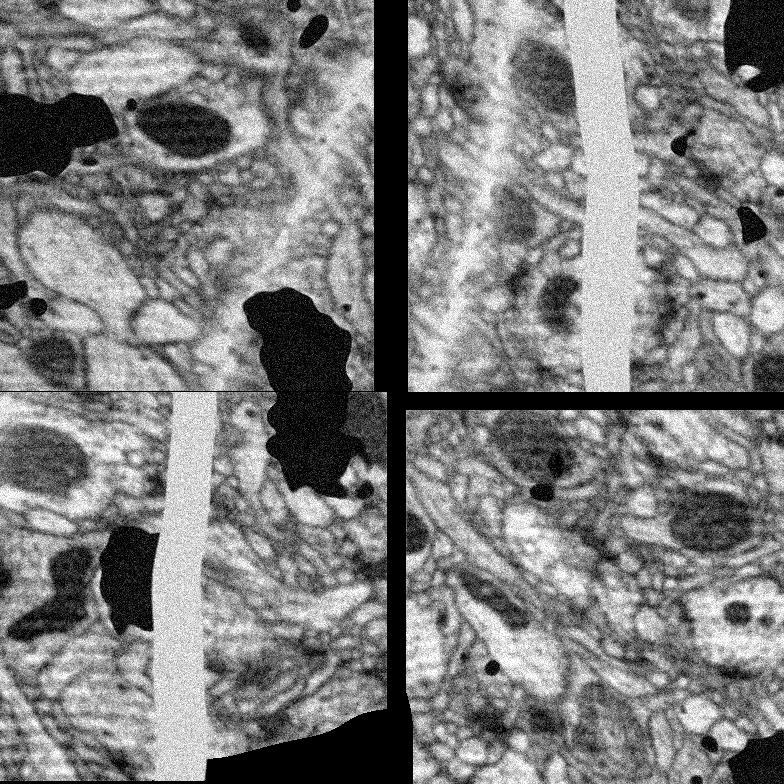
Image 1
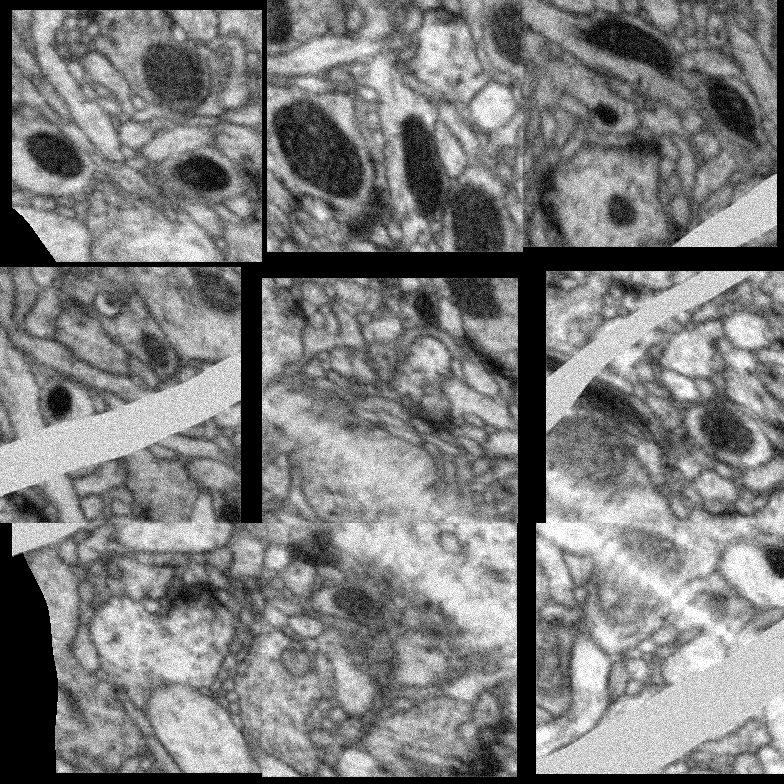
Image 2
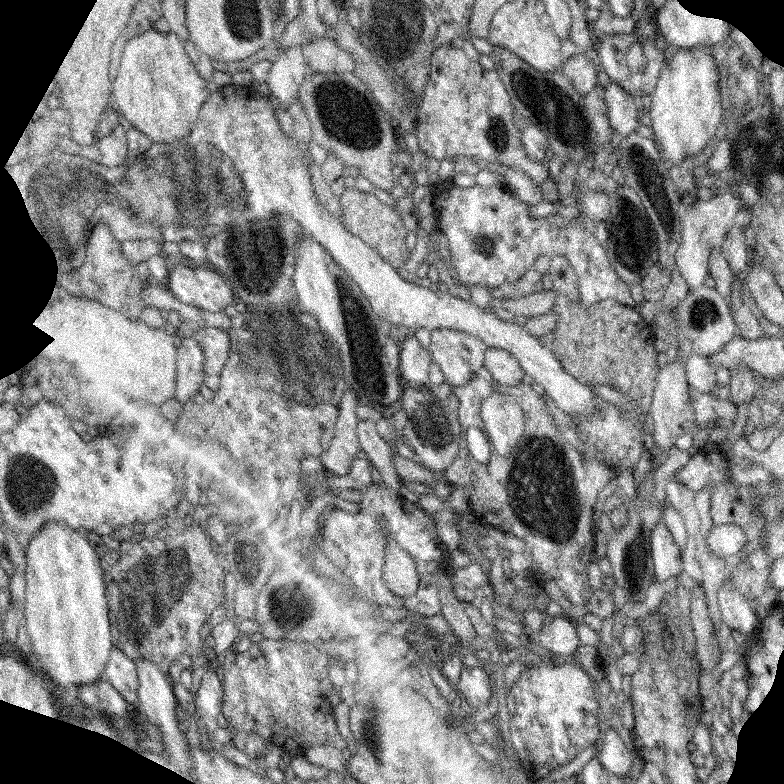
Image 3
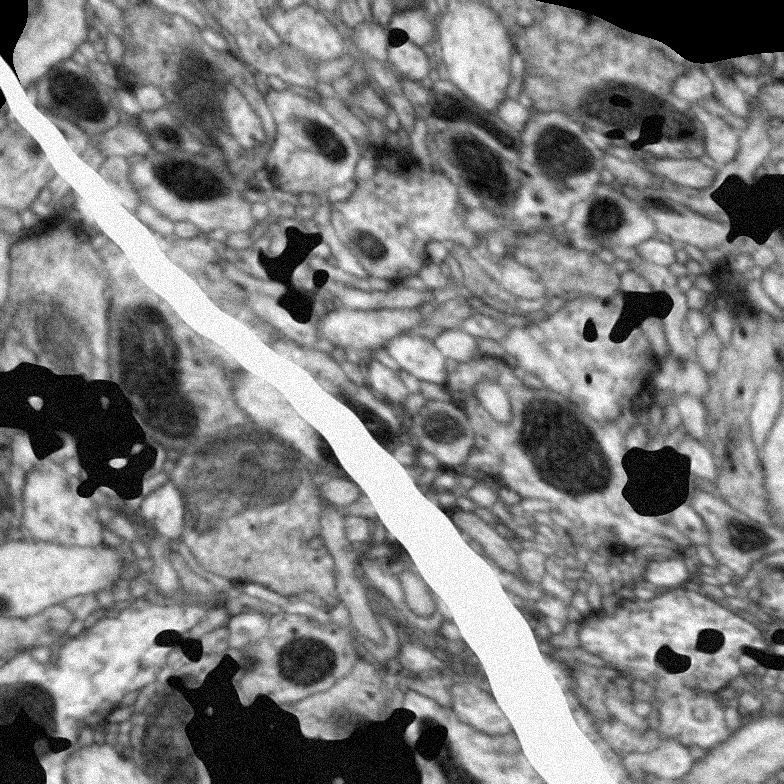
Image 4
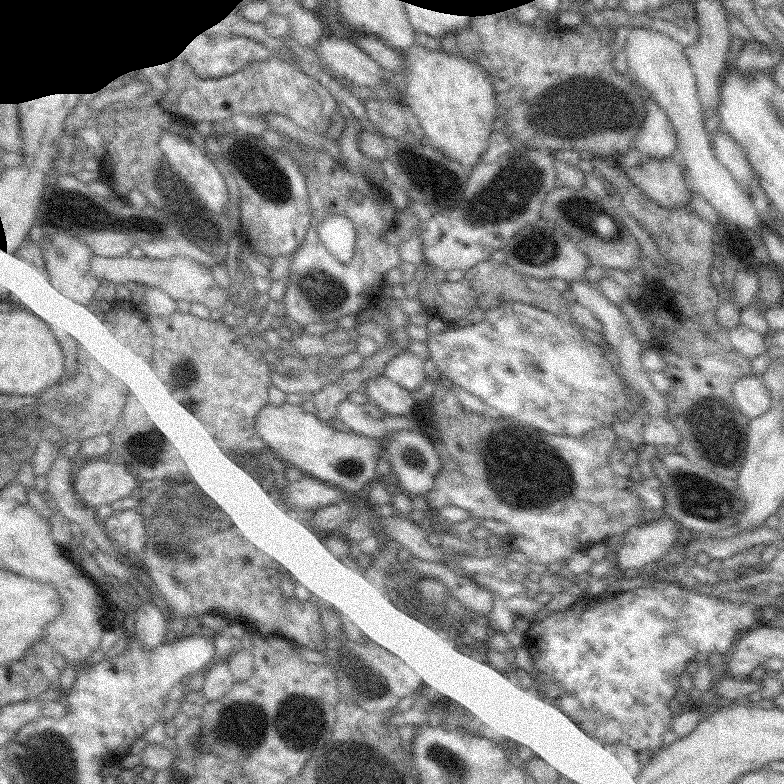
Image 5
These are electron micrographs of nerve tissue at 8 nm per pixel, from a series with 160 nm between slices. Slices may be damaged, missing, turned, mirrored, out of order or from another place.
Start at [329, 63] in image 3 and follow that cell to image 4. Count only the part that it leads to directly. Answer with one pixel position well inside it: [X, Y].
[126, 140]

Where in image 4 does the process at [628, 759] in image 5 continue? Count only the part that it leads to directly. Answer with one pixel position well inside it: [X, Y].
[670, 761]

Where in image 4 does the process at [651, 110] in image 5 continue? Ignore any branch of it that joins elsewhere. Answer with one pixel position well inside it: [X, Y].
[721, 137]

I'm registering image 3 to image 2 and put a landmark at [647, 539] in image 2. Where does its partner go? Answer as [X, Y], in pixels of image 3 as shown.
[221, 168]

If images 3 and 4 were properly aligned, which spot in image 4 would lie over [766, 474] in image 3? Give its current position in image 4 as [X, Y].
[766, 305]

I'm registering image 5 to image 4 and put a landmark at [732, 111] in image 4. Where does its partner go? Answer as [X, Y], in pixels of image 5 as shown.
[677, 77]

